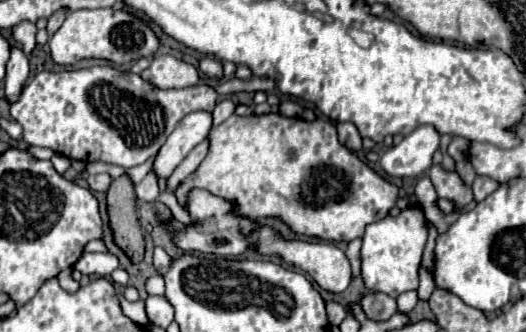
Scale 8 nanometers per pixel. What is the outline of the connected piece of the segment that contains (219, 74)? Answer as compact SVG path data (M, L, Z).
M203 56L201 58L199 70L205 76L209 76L209 78L223 78L223 66L221 66L221 62L217 62L215 58L209 58L209 56Z

